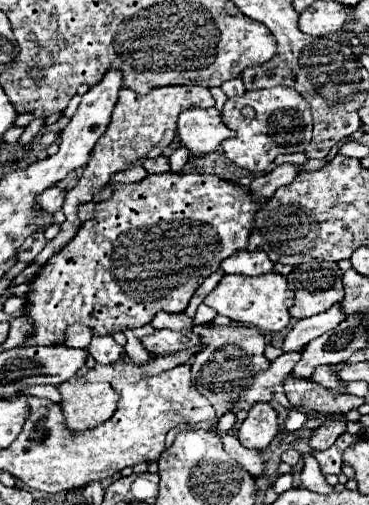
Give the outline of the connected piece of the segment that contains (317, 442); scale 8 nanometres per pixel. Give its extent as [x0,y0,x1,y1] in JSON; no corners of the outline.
[309,419,345,451]

